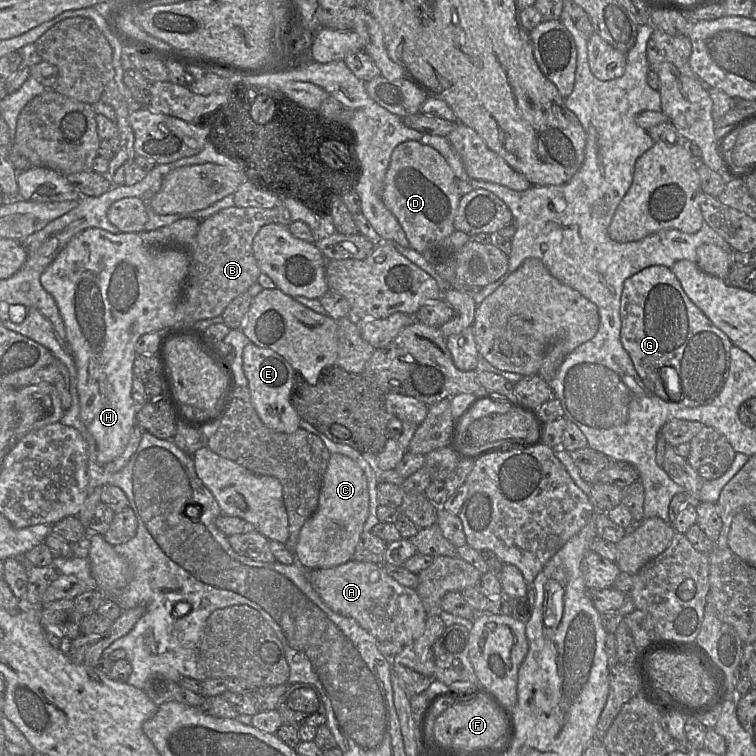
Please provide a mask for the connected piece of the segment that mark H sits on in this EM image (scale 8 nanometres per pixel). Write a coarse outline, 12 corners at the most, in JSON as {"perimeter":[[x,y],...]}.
{"perimeter":[[199,220],[88,228],[40,276],[101,465],[136,424],[135,344],[175,323]]}

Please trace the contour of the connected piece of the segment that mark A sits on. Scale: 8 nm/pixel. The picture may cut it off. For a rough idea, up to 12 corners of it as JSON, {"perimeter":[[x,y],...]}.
{"perimeter":[[382,564],[309,570],[331,610],[407,645],[428,613]]}

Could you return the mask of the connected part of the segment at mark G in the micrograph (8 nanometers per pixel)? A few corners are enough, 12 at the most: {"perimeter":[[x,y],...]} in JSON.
{"perimeter":[[651,266],[621,295],[622,346],[650,392],[715,400],[733,344],[671,268]]}

